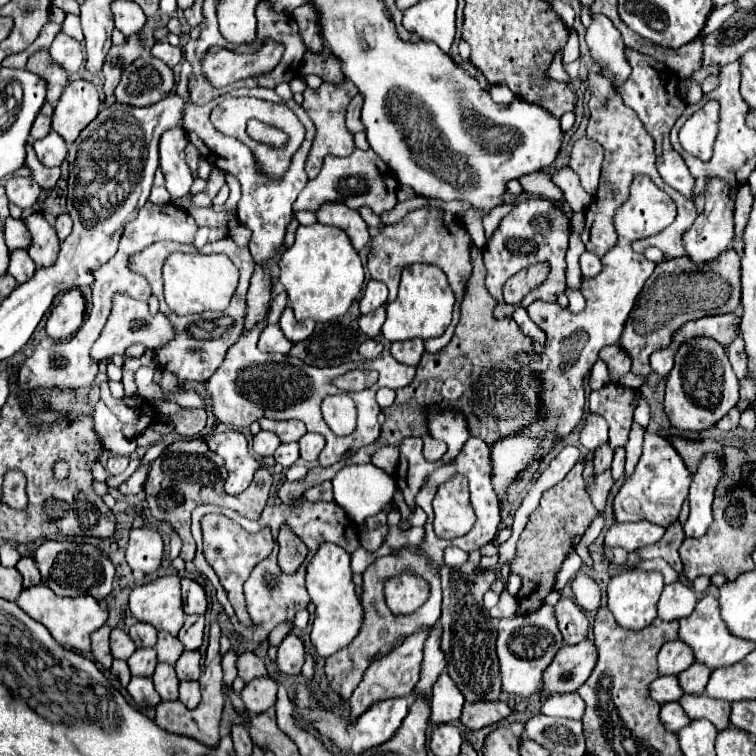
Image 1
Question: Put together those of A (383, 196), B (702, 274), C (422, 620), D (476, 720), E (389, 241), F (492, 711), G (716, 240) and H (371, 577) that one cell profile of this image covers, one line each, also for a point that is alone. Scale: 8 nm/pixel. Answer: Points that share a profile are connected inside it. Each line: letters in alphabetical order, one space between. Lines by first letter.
A
B
C H
D F
E
G

